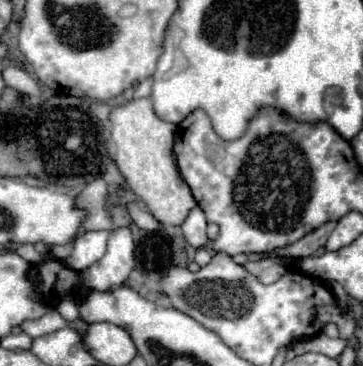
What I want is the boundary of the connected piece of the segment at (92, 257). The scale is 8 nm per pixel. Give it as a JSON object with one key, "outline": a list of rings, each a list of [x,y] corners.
{"outline":[[[84,232],[74,240],[74,248],[72,254],[68,258],[64,258],[62,262],[72,268],[72,270],[84,270],[90,264],[94,264],[96,260],[100,260],[106,252],[106,240],[108,240],[108,232]]]}

